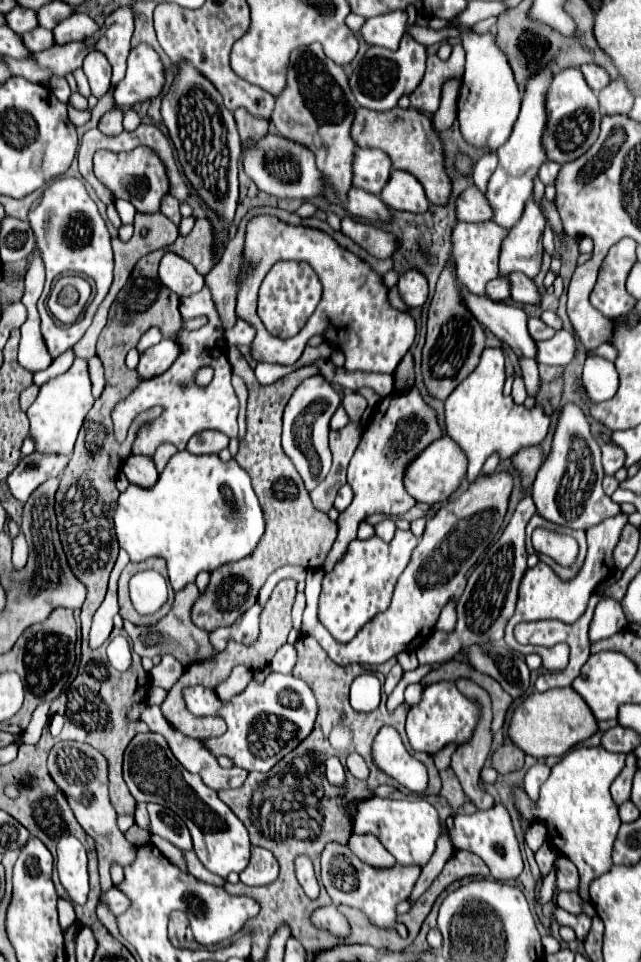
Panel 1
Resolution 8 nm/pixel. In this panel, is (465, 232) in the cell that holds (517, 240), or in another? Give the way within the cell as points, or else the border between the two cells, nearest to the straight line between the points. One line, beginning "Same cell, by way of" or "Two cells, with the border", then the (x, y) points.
Two cells, with the border (499, 276), (499, 258), (501, 253), (501, 246), (504, 242), (505, 236), (508, 236), (509, 230)

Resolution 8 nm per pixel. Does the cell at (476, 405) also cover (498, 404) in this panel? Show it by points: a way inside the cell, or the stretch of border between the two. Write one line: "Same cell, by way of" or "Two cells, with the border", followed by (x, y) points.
Same cell, by way of (485, 413)

